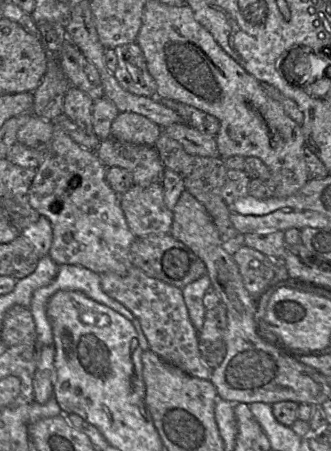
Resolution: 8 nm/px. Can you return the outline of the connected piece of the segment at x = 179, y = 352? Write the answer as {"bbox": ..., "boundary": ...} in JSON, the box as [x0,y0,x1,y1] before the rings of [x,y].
{"bbox":[100,266,213,379],"boundary":[[[132,266],[125,275],[100,275],[102,290],[110,298],[124,305],[139,320],[150,351],[183,372],[200,379],[210,379],[213,369],[202,359],[198,346],[198,332],[194,328],[180,288],[152,278]]]}

